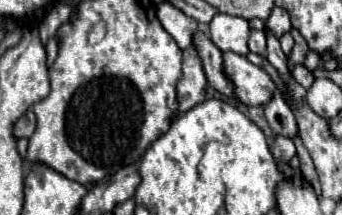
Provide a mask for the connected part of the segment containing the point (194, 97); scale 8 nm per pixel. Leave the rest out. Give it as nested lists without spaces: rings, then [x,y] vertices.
[[[191,44],[183,50],[183,76],[177,84],[179,114],[193,108],[193,104],[203,102],[205,88],[207,88],[207,78],[203,72],[203,64],[197,54],[197,48]]]

